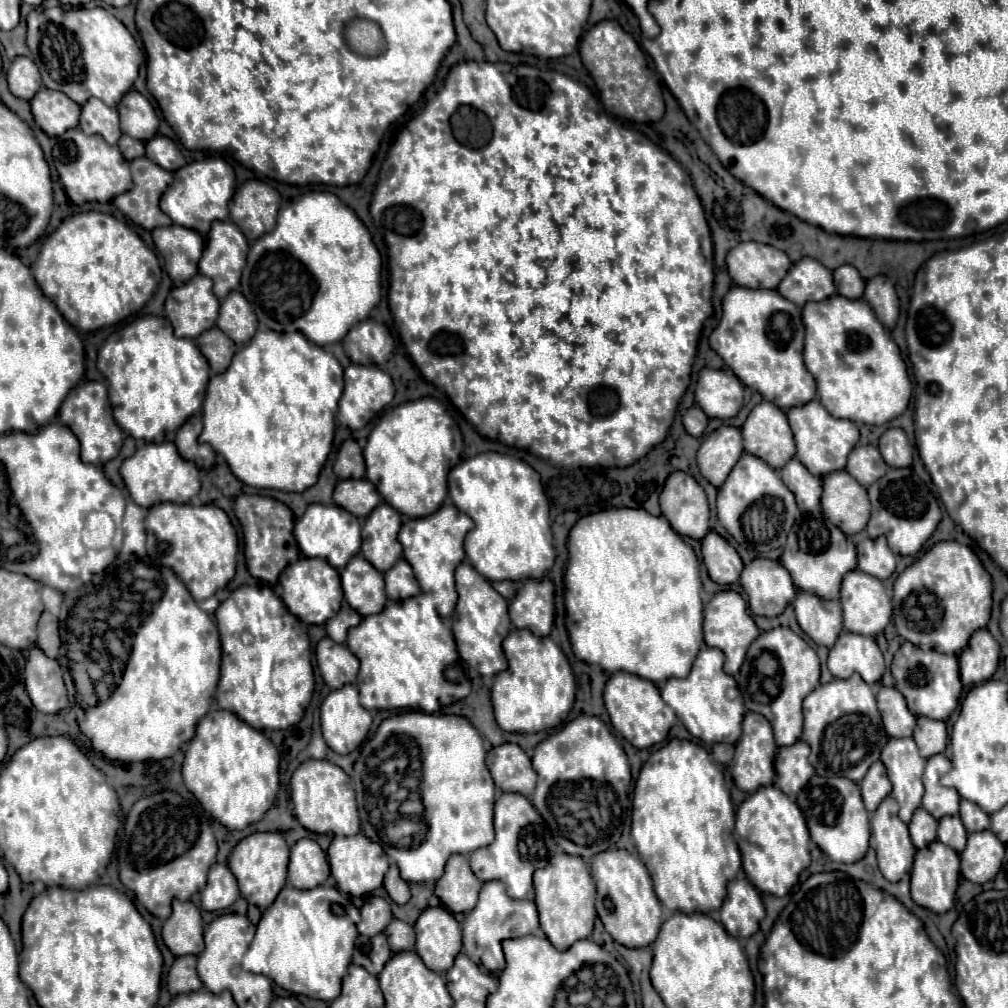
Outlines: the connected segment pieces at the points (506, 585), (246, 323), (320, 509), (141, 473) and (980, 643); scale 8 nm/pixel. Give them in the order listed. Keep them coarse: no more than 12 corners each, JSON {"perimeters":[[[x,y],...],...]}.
{"perimeters":[[[492,582],[492,588],[512,600],[520,582]],[[240,292],[220,304],[216,326],[244,346],[256,332],[256,314]],[[310,504],[294,536],[306,558],[334,568],[360,552],[360,520]],[[172,442],[140,446],[120,474],[142,508],[186,504],[196,464]],[[986,628],[958,656],[962,684],[988,680],[1000,646]]]}

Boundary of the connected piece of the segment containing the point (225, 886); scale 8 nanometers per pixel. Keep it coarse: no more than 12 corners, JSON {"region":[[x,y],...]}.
{"region":[[226,864],[208,870],[204,910],[224,910],[238,900],[238,884]]}

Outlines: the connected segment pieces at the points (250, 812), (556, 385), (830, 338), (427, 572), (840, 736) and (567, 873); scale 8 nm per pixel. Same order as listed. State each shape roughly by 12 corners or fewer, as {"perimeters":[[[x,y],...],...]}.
{"perimeters":[[[228,710],[198,722],[186,788],[220,824],[258,822],[276,746]],[[468,60],[370,204],[424,380],[624,468],[712,314],[690,176]],[[866,300],[804,304],[804,362],[832,416],[906,410],[906,364]],[[448,502],[398,534],[422,592],[456,604],[472,518]],[[860,674],[804,698],[820,776],[862,780],[888,736]],[[554,854],[534,872],[540,928],[558,950],[592,934],[586,862]]]}

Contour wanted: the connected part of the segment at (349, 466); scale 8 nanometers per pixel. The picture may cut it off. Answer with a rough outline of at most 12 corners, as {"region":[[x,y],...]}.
{"region":[[346,440],[336,456],[338,478],[364,478],[362,450]]}

